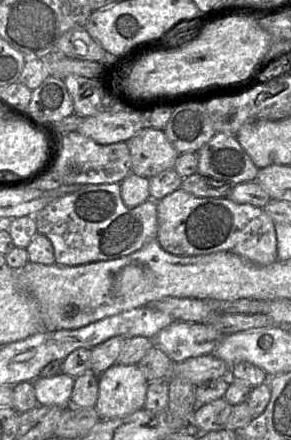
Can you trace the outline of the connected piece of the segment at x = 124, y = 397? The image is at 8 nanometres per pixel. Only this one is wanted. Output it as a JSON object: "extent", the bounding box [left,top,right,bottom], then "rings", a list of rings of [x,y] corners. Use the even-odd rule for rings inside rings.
{"extent":[95,364,150,420],"rings":[[[115,364],[98,380],[95,409],[102,420],[126,417],[144,408],[150,381],[137,365]]]}

